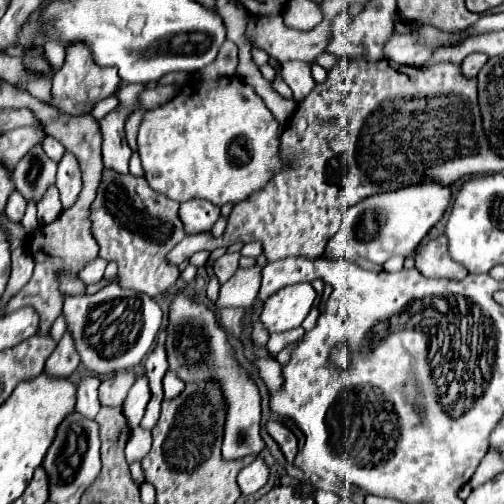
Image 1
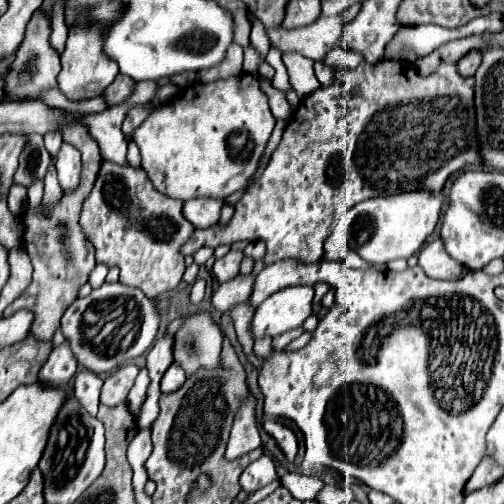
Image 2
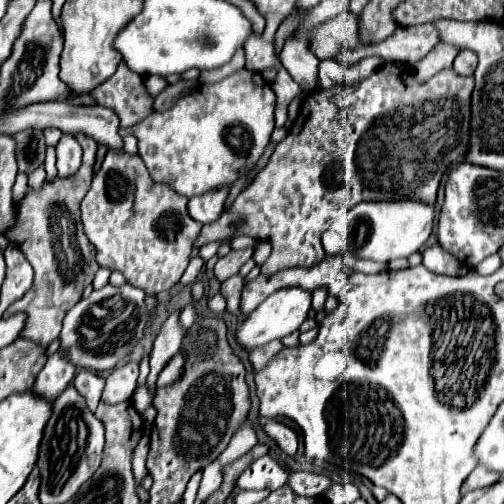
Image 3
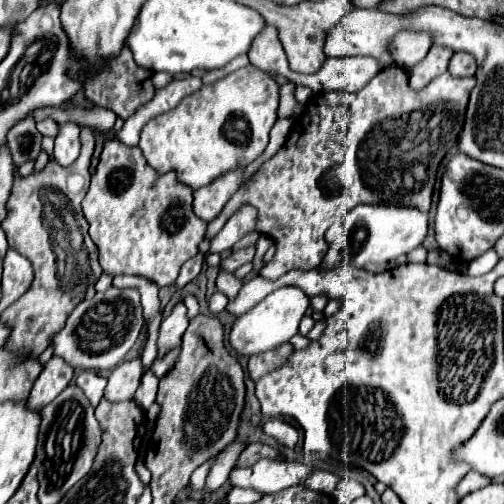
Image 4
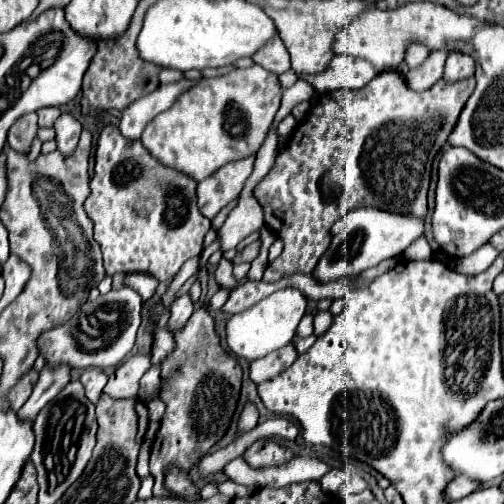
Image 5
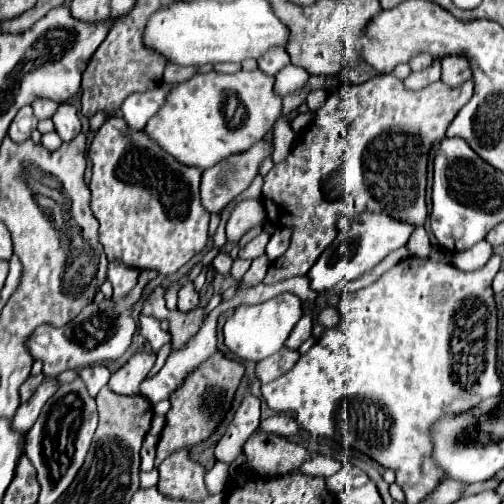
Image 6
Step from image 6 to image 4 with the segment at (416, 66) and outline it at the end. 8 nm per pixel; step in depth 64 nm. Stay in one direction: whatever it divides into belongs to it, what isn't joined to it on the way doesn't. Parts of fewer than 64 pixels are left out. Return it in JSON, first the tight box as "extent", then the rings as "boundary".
{"extent":[390,30,430,68],"boundary":[[[400,30],[398,36],[394,36],[394,40],[390,42],[390,52],[396,58],[396,64],[412,68],[414,64],[426,58],[430,46],[430,34],[424,34],[422,30]]]}

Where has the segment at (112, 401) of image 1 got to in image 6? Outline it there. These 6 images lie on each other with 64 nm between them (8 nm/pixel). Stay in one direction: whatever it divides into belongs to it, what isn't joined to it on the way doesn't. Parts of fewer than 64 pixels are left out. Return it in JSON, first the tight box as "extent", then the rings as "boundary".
{"extent":[108,354,156,396],"boundary":[[[134,354],[120,370],[116,370],[108,382],[108,388],[112,388],[112,392],[116,394],[124,394],[124,396],[132,396],[132,394],[140,394],[140,382],[146,378],[146,374],[150,372],[150,368],[154,366],[156,356],[154,354]]]}

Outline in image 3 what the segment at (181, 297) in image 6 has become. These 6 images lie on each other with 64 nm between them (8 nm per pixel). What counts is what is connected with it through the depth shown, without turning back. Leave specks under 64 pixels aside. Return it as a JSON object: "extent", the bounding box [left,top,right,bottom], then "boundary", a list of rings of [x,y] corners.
{"extent":[148,312,184,396],"boundary":[[[178,312],[170,314],[170,318],[164,322],[158,338],[154,340],[154,348],[150,352],[150,374],[148,374],[148,390],[154,396],[156,394],[156,378],[160,370],[168,364],[168,360],[180,350],[180,340],[184,336],[184,328],[178,324]]]}

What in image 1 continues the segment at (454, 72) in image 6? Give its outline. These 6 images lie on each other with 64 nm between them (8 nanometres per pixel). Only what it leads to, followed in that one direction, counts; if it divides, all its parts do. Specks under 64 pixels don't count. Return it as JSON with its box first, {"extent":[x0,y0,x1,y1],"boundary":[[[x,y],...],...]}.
{"extent":[462,54,488,76],"boundary":[[[470,54],[470,56],[462,62],[462,72],[464,72],[466,76],[476,76],[486,62],[488,62],[488,56],[486,56],[486,54]]]}

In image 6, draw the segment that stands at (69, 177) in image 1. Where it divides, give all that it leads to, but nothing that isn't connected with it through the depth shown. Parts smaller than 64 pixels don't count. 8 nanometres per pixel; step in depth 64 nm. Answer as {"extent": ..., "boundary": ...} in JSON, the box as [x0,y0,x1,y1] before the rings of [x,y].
{"extent":[52,104,82,142],"boundary":[[[60,104],[60,108],[58,108],[56,116],[52,118],[52,122],[54,122],[56,134],[62,138],[62,142],[74,140],[74,136],[78,136],[80,130],[82,130],[78,112],[72,104]]]}

